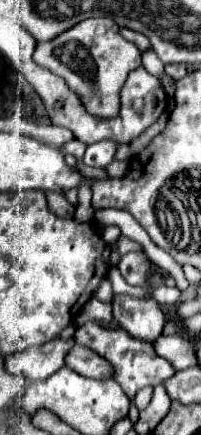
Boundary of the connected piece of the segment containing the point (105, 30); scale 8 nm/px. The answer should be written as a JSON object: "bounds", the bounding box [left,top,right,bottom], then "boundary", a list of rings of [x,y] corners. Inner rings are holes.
{"bounds":[35,18,141,118],"boundary":[[[87,18],[61,34],[61,38],[45,44],[37,44],[35,56],[41,66],[61,74],[81,94],[85,108],[95,116],[113,118],[119,110],[119,90],[125,84],[129,70],[141,66],[139,48],[121,36],[121,28],[111,18]]]}

